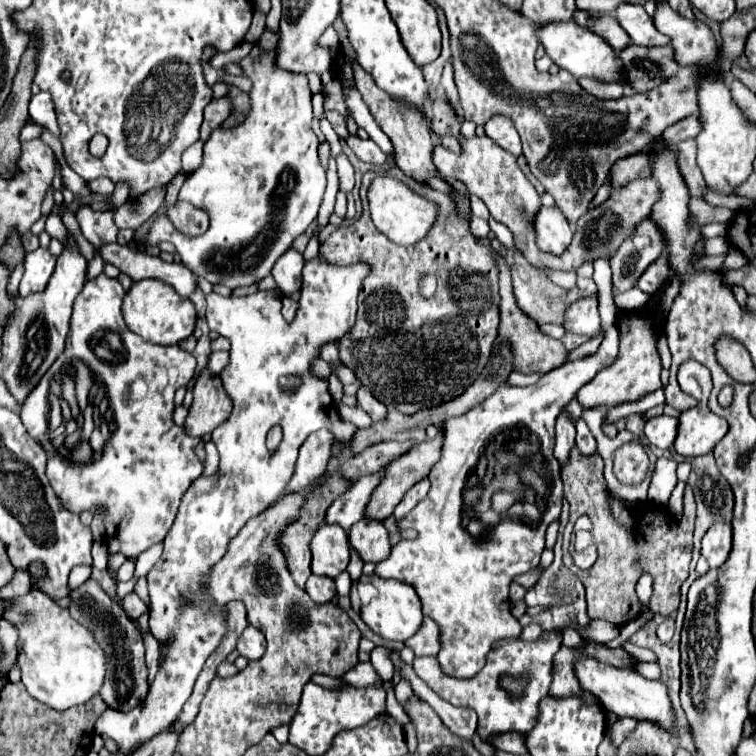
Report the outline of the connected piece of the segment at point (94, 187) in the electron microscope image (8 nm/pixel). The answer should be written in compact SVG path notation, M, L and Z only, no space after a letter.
M102 177L89 182L89 188L95 194L107 196L113 193L115 184L109 178Z

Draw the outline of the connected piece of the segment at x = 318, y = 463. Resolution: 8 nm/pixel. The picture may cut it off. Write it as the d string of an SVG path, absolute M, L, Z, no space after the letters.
M317 431L311 437L307 437L307 441L299 449L299 459L295 463L291 481L287 483L279 501L285 495L303 489L307 483L313 483L325 473L331 453L331 443L333 443L333 435L329 431Z

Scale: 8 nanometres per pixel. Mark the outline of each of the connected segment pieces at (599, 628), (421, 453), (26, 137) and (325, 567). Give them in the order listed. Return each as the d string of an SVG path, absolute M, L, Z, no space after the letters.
M591 621L589 627L585 629L577 629L581 637L587 637L587 639L597 639L599 643L609 643L611 639L615 639L619 635L619 627L607 623L607 621Z
M439 427L439 433L435 439L429 439L429 441L423 441L419 445L413 445L411 451L407 451L407 455L401 455L399 459L395 459L389 467L387 467L387 473L381 481L381 485L375 489L369 505L367 505L367 517L369 519L387 519L389 515L393 515L393 509L399 505L401 497L423 477L429 475L431 467L437 463L439 459L439 453L441 453L441 445L443 445L443 429Z
M27 123L27 125L23 127L23 131L21 131L21 141L31 141L33 137L39 137L43 129L45 129L45 127L39 125L39 123Z
M321 523L311 541L311 553L311 569L315 575L337 577L341 571L345 571L349 563L349 545L345 529L339 525Z

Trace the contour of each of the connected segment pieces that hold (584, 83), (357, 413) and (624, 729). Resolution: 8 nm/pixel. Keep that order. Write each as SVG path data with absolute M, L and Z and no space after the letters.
M583 77L583 79L579 79L579 85L581 85L587 93L591 93L591 95L595 95L595 97L599 97L599 99L605 99L605 97L617 99L617 97L621 97L621 87L619 87L619 85L613 85L613 83L601 83L601 81Z
M339 401L336 403L337 410L341 418L349 421L359 428L369 427L372 420L359 406L347 406Z
M619 719L613 727L611 727L611 741L613 741L613 745L621 745L623 743L623 739L631 733L631 731L635 731L635 727L637 727L637 721L635 719Z

